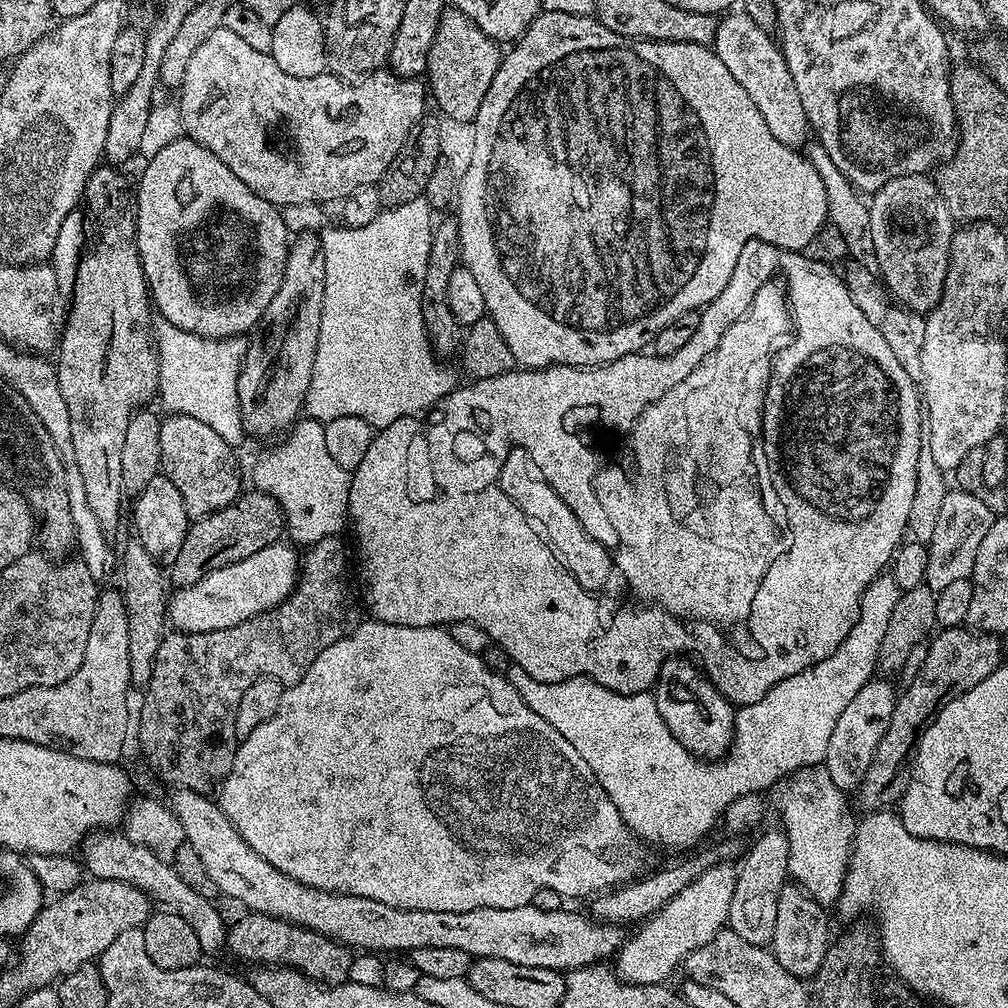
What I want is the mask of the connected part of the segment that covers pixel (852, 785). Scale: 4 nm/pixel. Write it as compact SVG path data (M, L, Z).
M873 678L854 694L850 706L842 710L842 718L834 725L834 734L830 734L830 746L823 758L823 765L828 768L834 784L845 794L859 788L860 779L866 774L882 742L882 734L890 726L890 718L896 709L898 688L891 684L891 679Z

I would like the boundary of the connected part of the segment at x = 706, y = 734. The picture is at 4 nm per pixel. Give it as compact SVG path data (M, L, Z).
M684 658L669 660L660 671L659 683L654 692L656 705L658 714L662 714L662 722L666 722L670 734L674 734L674 738L678 738L682 746L686 746L691 756L699 756L709 762L716 762L727 756L735 738L737 709L732 701L726 699L707 680L695 663Z

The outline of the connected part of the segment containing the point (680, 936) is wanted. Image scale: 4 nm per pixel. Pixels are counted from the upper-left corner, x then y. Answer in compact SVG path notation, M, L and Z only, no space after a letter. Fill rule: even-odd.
M721 862L705 868L696 881L647 919L644 929L621 947L614 960L614 971L626 984L662 984L675 968L679 969L695 948L710 942L727 925L730 898L734 898L737 869ZM632 940L632 941L631 941Z

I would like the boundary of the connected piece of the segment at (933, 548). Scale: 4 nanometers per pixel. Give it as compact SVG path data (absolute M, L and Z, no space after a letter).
M957 488L951 491L941 497L934 533L926 542L928 552L924 584L935 594L957 580L971 577L976 565L977 550L996 519L996 514L979 495L962 492Z

